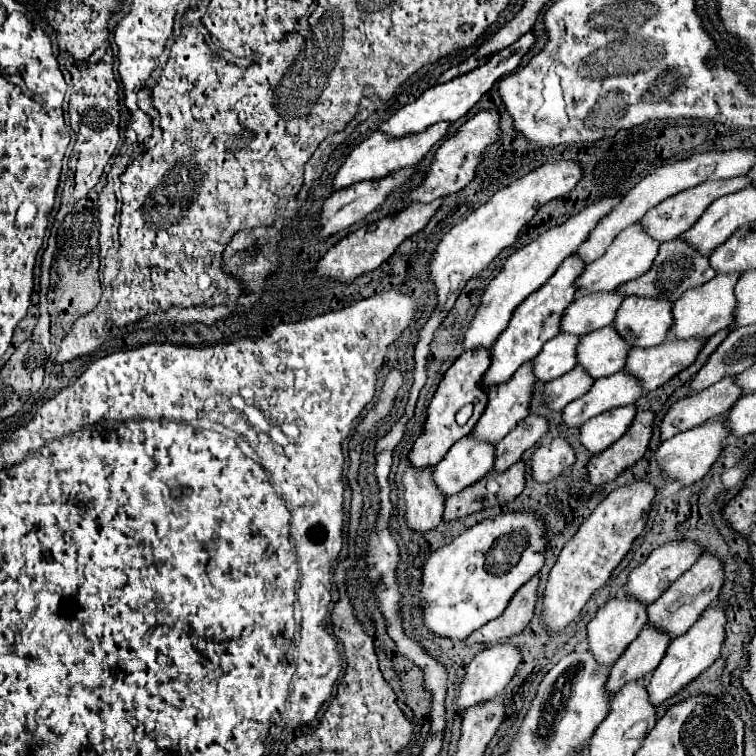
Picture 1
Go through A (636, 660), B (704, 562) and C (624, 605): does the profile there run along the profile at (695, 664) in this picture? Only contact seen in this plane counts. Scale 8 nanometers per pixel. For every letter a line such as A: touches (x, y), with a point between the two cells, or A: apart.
A: touches (660, 660)
B: touches (695, 621)
C: apart

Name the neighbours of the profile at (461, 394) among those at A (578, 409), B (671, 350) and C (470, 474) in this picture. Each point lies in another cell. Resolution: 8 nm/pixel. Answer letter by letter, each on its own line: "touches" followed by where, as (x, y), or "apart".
A: apart
B: apart
C: touches (451, 446)

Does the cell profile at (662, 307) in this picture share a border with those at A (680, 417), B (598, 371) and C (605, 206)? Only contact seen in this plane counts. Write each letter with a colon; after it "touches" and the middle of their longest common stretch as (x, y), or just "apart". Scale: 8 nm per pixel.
A: apart
B: touches (623, 335)
C: apart

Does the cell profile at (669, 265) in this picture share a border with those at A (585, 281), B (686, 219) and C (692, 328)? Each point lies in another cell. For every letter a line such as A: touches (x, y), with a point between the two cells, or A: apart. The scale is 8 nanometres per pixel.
A: touches (644, 272)
B: touches (670, 240)
C: touches (694, 286)

